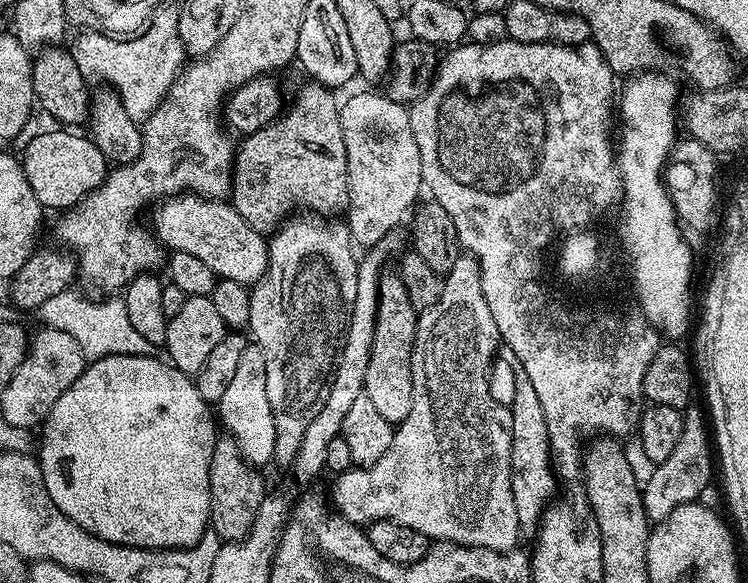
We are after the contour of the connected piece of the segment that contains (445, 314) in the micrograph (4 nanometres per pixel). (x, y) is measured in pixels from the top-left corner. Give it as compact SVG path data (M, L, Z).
M462 254L458 262L454 262L454 270L444 277L442 298L434 302L424 312L419 313L416 322L416 337L412 351L412 385L414 386L414 402L410 406L410 414L402 423L395 425L390 442L390 450L374 462L369 468L352 467L349 472L341 472L335 477L336 485L332 488L331 503L336 503L335 511L352 524L367 526L376 520L393 520L402 526L410 526L410 530L418 530L418 534L428 537L432 542L462 544L465 548L489 548L495 552L509 553L517 547L516 539L522 536L518 522L518 509L514 506L514 490L512 489L512 467L510 466L510 422L511 411L504 408L492 397L492 359L496 356L496 347L501 347L500 331L494 322L494 314L490 314L490 306L486 304L486 294L482 294L482 278L480 267L473 256Z

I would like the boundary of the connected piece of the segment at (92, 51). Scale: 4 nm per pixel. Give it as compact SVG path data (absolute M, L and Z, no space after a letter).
M175 3L167 4L157 8L143 31L131 38L117 38L111 34L84 30L79 33L76 45L71 45L70 48L81 74L85 78L92 78L97 72L102 79L110 83L107 85L119 93L127 116L137 124L142 124L148 119L144 114L144 108L154 111L161 102L161 93L152 91L155 88L166 90L176 80L177 74L186 63L184 43L178 28L180 10Z

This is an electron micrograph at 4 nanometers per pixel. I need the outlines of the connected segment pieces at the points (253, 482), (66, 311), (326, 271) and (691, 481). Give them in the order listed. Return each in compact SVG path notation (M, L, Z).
M224 434L217 439L210 458L210 528L221 541L240 540L254 526L258 506L262 506L266 495L264 480L256 472L259 471L249 466L236 449L231 436Z
M74 288L54 294L38 310L41 323L45 327L62 330L70 334L79 344L87 359L100 359L106 356L153 356L156 346L146 340L130 323L123 299L118 296L102 298L100 302L88 300Z
M296 214L284 221L275 232L271 233L268 240L268 269L264 272L263 279L251 289L250 298L250 322L247 331L251 339L266 354L266 398L270 398L270 410L274 414L274 460L278 465L291 465L298 454L298 446L302 446L302 434L306 434L310 422L318 415L318 410L326 402L326 397L330 395L330 382L334 378L336 369L336 359L340 357L342 346L346 342L346 330L350 322L350 314L354 306L354 298L358 295L358 256L352 253L354 241L352 235L348 233L348 225L340 218L325 218L315 214Z
M696 406L689 407L684 412L682 438L678 438L678 446L674 446L674 454L670 454L666 462L657 464L650 482L642 485L644 512L648 515L649 521L662 521L671 512L678 510L678 506L696 502L702 489L713 483L714 448L710 443L710 428L706 423L705 413L701 412Z

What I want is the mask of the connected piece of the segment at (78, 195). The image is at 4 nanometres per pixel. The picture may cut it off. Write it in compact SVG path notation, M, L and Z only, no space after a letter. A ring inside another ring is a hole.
M60 130L64 132L40 132L24 148L22 163L26 179L30 182L30 188L34 196L44 210L60 208L67 210L76 207L82 198L86 198L107 178L110 171L110 161L107 156L98 150L98 146L87 135L79 136L76 130Z

